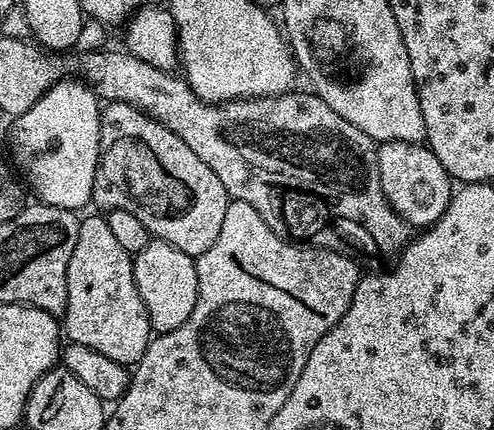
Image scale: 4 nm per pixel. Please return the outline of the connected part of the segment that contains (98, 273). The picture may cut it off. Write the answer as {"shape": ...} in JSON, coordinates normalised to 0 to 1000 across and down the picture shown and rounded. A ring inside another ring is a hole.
{"shape":[[[198,500],[168,507],[158,521],[154,579],[146,579],[146,607],[138,607],[138,700],[130,735],[130,779],[140,795],[178,802],[178,812],[194,812],[194,821],[211,821],[211,830],[227,830],[227,840],[269,849],[283,840],[283,830],[291,830],[291,812],[308,786],[300,728],[291,719],[283,672],[275,672],[269,600],[237,565],[227,533],[219,533],[215,507]]]}

